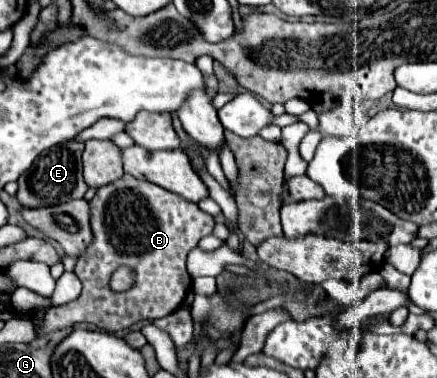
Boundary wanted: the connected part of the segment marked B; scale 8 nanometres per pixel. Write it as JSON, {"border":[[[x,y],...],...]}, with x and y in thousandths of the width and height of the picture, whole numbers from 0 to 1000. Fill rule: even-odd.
{"border":[[[295,460],[254,492],[227,497],[204,550],[213,635],[167,714],[190,751],[190,772],[158,804],[108,815],[108,862],[89,873],[89,889],[176,852],[208,852],[231,873],[268,878],[318,847],[346,852],[391,831],[437,767],[437,730],[428,709],[419,709],[419,683],[428,683],[437,656],[446,656],[465,624],[478,624],[492,598],[487,571],[460,561],[451,540],[336,476],[300,471]],[[272,704],[295,704],[314,746],[300,767],[268,778],[249,762],[249,735]]]}

